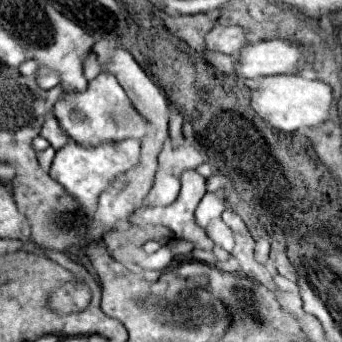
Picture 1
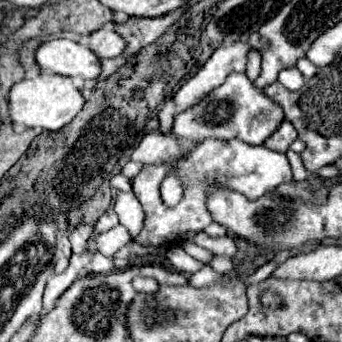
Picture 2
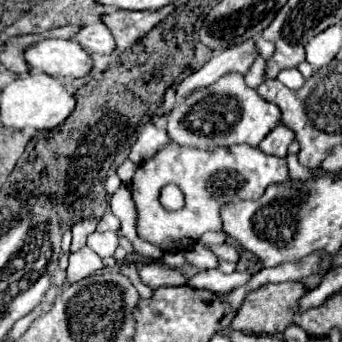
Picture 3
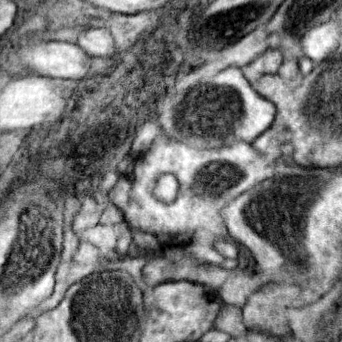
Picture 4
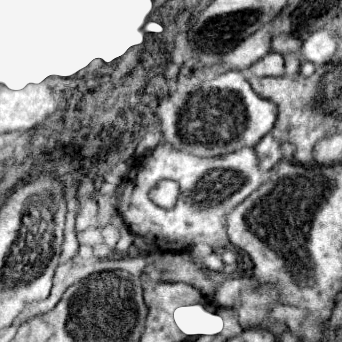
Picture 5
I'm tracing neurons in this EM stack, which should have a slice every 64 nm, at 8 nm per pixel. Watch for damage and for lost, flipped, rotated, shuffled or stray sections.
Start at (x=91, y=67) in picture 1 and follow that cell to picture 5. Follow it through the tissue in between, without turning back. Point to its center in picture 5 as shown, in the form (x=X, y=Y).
(x=272, y=66)

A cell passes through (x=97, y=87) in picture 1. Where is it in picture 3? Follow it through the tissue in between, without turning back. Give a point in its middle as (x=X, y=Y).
(x=232, y=112)

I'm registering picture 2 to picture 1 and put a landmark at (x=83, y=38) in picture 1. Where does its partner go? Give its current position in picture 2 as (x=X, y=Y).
(x=258, y=36)

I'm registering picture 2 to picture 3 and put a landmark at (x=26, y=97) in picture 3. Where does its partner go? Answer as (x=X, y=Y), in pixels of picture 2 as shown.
(x=30, y=97)

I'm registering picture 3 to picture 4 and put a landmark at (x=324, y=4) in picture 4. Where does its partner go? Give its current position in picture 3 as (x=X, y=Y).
(x=322, y=12)

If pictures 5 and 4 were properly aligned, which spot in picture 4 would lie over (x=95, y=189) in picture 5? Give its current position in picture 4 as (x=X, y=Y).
(x=92, y=186)

